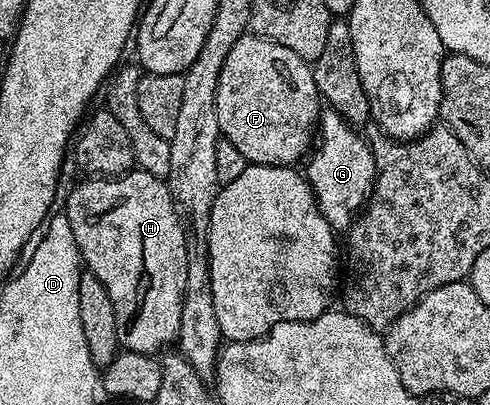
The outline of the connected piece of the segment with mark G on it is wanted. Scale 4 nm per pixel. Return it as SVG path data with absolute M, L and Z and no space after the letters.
M323 109L316 127L316 141L304 162L304 177L318 202L318 211L338 232L345 231L367 205L374 192L374 179L378 176L369 141L353 129L357 130L339 111Z

